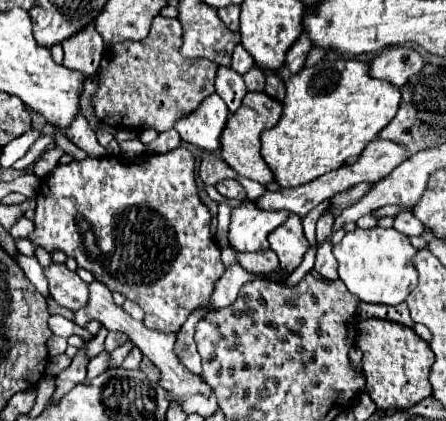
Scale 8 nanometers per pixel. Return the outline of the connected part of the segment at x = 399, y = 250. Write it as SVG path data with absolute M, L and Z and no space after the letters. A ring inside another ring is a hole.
M355 228L343 236L343 240L333 248L333 254L339 262L339 278L361 302L395 306L405 302L417 288L417 268L413 266L417 248L409 242L409 236L395 228Z

